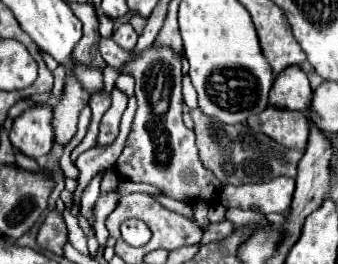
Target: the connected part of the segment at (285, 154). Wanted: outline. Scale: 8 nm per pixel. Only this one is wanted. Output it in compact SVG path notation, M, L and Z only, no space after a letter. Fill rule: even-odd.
M200 109L192 111L196 145L200 149L200 161L226 185L262 183L274 177L296 177L296 165L304 155L304 149L288 149L268 135L254 133L248 125L226 125L214 117L206 117Z

